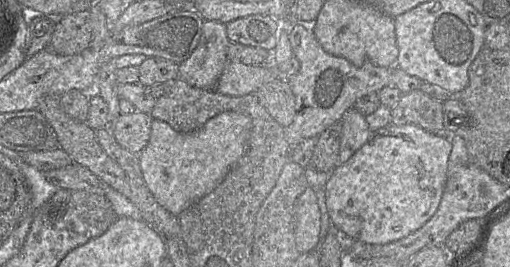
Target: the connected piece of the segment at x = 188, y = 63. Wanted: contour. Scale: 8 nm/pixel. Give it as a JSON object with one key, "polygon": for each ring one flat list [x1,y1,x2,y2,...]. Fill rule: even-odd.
{"polygon":[[204,20,199,43,192,54,179,64,178,78,192,87,214,89,227,62,228,45,225,24,220,21]]}

